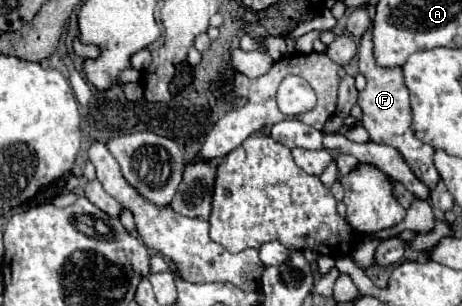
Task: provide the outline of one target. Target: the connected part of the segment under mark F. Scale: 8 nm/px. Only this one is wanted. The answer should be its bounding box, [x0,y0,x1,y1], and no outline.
[358,25,440,189]

